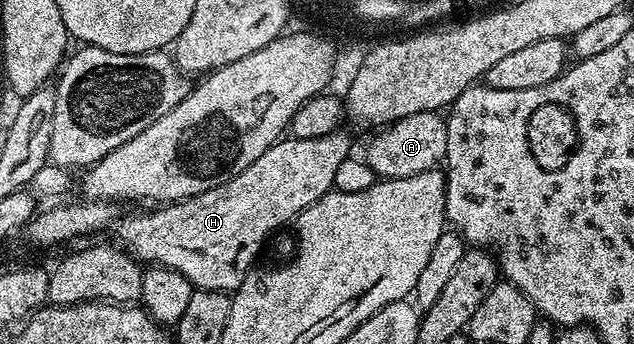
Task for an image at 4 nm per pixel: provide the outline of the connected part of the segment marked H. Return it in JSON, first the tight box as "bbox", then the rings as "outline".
{"bbox":[119,130,348,292],"outline":[[[343,130],[331,131],[322,137],[309,139],[281,138],[254,165],[242,169],[229,183],[218,185],[191,199],[182,199],[160,205],[157,211],[148,211],[145,215],[132,215],[129,219],[121,218],[119,242],[137,260],[148,265],[169,267],[182,273],[192,283],[193,288],[202,291],[235,292],[240,282],[248,276],[257,262],[256,254],[260,246],[268,239],[271,231],[279,229],[283,223],[291,224],[296,216],[313,203],[321,199],[327,191],[333,190],[336,174],[340,166],[348,159],[348,139]]]}

